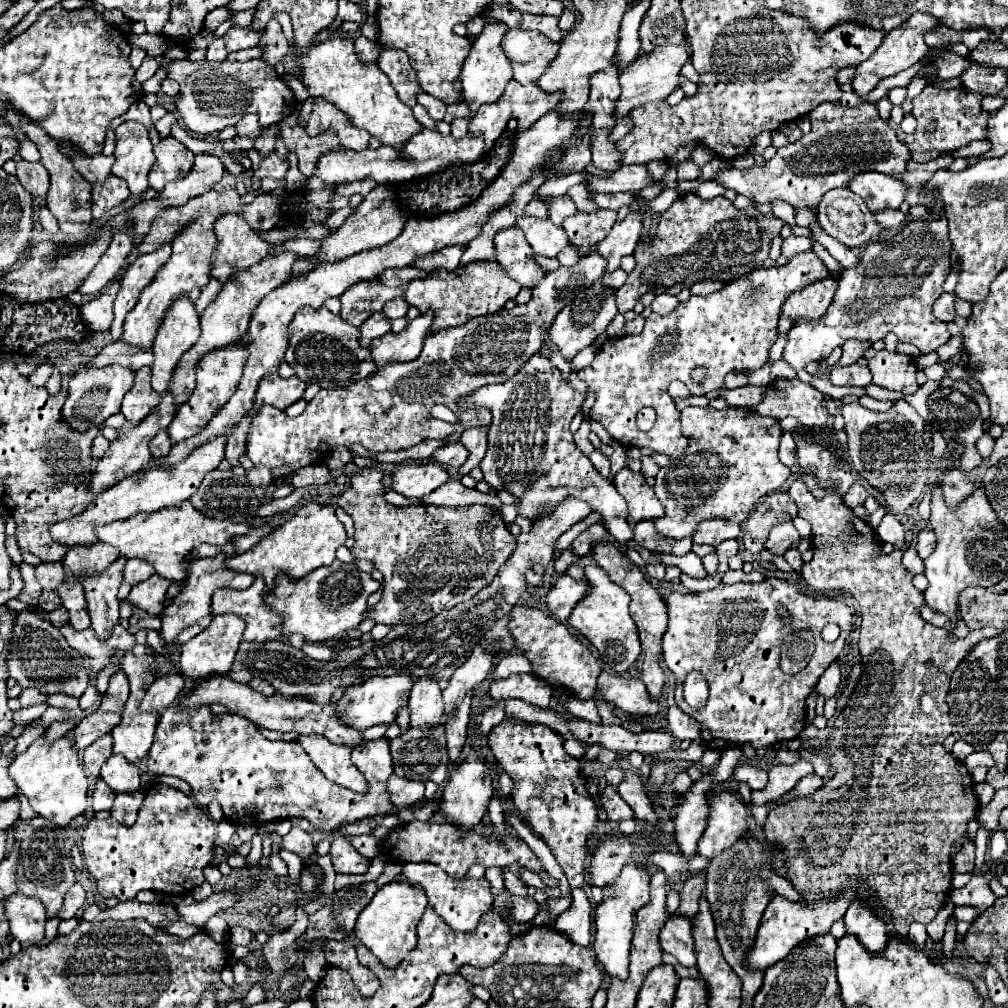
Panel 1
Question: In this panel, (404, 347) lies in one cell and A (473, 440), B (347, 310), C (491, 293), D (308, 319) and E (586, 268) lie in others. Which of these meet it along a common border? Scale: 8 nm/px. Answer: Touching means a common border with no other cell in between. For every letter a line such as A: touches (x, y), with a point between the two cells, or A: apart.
A: apart
B: apart
C: touches (432, 318)
D: touches (371, 358)
E: touches (407, 361)

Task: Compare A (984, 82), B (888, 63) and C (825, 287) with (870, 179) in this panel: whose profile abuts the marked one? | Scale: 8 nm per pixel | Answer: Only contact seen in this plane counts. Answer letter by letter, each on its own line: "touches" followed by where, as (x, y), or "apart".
A: apart
B: apart
C: apart

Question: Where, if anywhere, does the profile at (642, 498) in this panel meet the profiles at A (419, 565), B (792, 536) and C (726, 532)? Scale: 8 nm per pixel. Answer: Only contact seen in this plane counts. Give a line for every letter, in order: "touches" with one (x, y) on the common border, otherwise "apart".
A: apart
B: apart
C: apart

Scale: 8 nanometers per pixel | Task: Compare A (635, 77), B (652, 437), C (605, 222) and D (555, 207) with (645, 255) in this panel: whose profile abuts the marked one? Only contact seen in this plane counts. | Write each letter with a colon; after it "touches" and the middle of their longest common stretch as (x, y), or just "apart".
A: apart
B: touches (744, 273)
C: apart
D: apart

